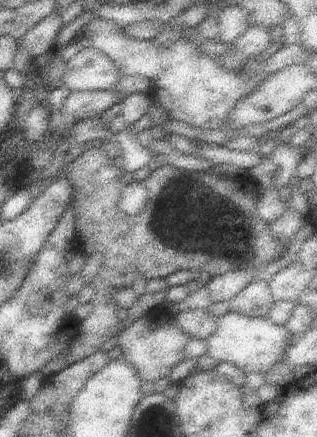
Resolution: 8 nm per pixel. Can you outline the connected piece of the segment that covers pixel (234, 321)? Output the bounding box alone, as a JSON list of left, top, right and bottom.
[204,310,293,378]

